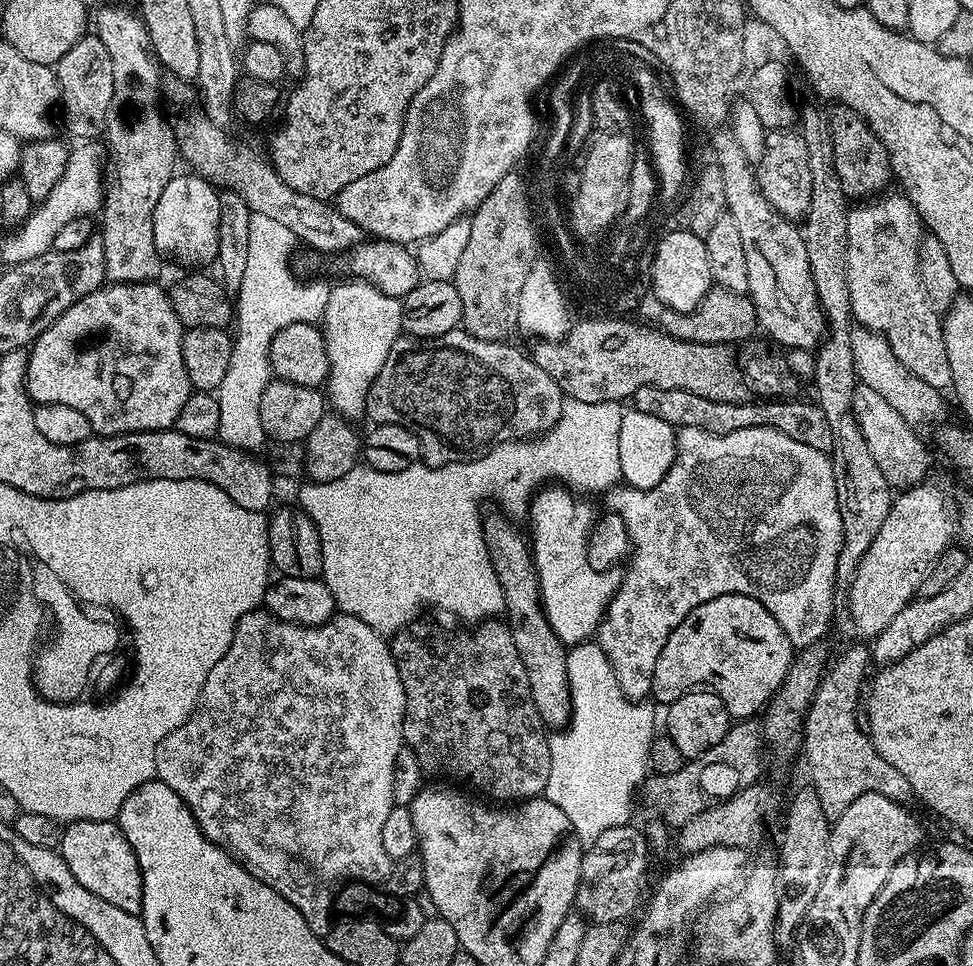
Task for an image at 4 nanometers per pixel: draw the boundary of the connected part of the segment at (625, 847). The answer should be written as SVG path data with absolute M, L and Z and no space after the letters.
M628 824L614 826L598 834L598 838L587 845L582 858L575 907L593 924L627 921L627 916L636 907L641 907L642 897L645 895L644 883L648 880L650 853L648 839L643 831L639 827L632 827Z

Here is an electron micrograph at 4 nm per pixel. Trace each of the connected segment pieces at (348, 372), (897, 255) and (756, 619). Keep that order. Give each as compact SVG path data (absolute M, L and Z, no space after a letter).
M352 278L347 282L349 284L340 284L329 291L326 310L322 317L322 333L328 359L326 400L331 407L332 404L336 407L333 409L344 419L356 422L359 421L359 416L365 415L368 390L374 378L378 376L378 370L382 370L382 362L386 362L390 346L394 346L394 342L401 339L402 304L393 293L378 290L373 284L366 283L363 278Z
M889 191L849 207L848 289L851 319L859 327L880 332L890 342L898 362L926 386L952 388L950 358L946 358L944 325L925 298L918 278L916 255L922 235L922 221L903 191Z
M726 594L690 610L666 638L654 665L651 699L667 706L684 692L705 688L722 698L733 721L747 720L767 709L793 659L794 645L762 602L742 594Z

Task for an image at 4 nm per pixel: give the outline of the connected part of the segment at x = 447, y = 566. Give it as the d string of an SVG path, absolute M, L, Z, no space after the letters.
M565 399L562 414L556 419L555 424L551 425L543 434L537 435L535 438L507 440L504 444L496 444L490 451L474 460L464 460L460 464L447 464L441 468L429 468L423 462L417 462L411 464L406 470L398 470L397 472L379 472L377 468L357 466L351 468L346 475L334 482L304 482L300 488L298 507L316 523L324 551L322 579L330 590L330 594L334 594L337 609L343 615L353 616L366 622L366 626L370 626L375 632L381 634L395 634L405 631L411 625L408 623L419 614L420 608L424 607L445 608L450 615L457 616L460 620L483 622L499 617L504 612L504 595L502 594L502 585L498 582L498 574L494 574L494 566L488 557L488 547L480 525L482 519L480 503L484 499L497 500L501 504L497 505L509 517L517 518L516 516L523 517L527 513L530 498L536 495L541 486L547 485L549 482L559 482L563 487L575 490L580 494L607 493L609 488L619 485L622 480L620 463L618 462L618 426L622 426L624 414L625 409L614 400L610 402L578 402L577 400Z

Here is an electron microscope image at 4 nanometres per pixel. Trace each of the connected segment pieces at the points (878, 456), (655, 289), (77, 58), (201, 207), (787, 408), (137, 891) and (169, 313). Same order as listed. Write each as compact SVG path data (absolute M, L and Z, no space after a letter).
M857 383L852 395L852 414L858 424L858 430L862 432L862 438L866 438L866 446L870 446L870 455L874 462L878 462L878 470L882 470L882 478L893 490L911 488L912 485L921 483L931 466L932 460L928 457L928 448L916 437L917 432L911 425L878 394L878 390L870 390L870 386Z
M684 230L668 232L660 241L655 241L650 292L652 296L656 295L657 305L689 312L714 287L704 239L705 237L695 236L690 230Z
M86 34L78 42L74 42L74 46L66 50L66 54L62 54L54 67L60 87L58 104L61 109L64 107L64 124L68 127L69 134L77 136L75 139L80 142L95 141L96 135L105 131L110 98L114 94L114 69L110 67L110 54L106 54L106 46L102 46L95 34Z
M173 175L154 206L154 246L161 257L185 264L188 270L204 270L216 264L218 254L218 214L220 213L220 192L215 184L198 175Z
M642 386L634 390L630 404L642 410L642 414L662 418L662 422L677 429L694 426L710 434L730 434L734 430L746 430L744 424L751 424L753 428L773 428L794 438L794 442L806 442L806 446L814 446L814 450L831 453L830 426L826 423L826 414L822 414L820 405L815 402L803 404L800 400L792 399L796 398L764 398L760 400L761 404L755 404L755 399L749 398L735 404L707 400L698 394L690 394L690 390L658 390L658 386Z
M73 820L63 829L58 847L70 874L90 894L98 894L106 902L126 910L126 914L140 915L142 910L142 886L144 873L138 866L138 858L126 842L119 823L110 820Z
M108 282L98 290L86 294L86 298L74 302L74 306L70 306L70 310L66 310L58 319L53 320L52 325L39 338L32 341L26 352L28 368L24 371L24 386L33 405L74 406L74 410L79 410L81 414L86 414L86 418L90 418L93 433L101 436L121 436L127 432L162 432L171 429L178 418L178 410L182 410L182 405L185 404L186 398L194 389L186 374L186 364L182 362L182 338L186 328L180 323L172 309L169 293L164 288L160 289L158 285L159 283L156 282L143 284Z

